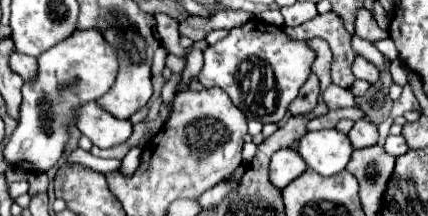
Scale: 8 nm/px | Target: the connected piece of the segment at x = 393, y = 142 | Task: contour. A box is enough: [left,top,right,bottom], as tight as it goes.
[385,136,409,156]

